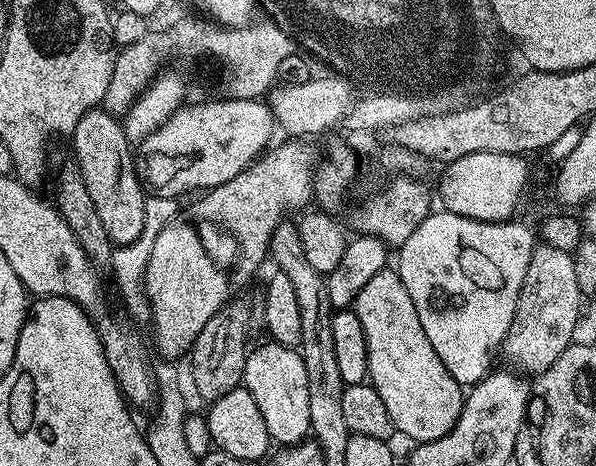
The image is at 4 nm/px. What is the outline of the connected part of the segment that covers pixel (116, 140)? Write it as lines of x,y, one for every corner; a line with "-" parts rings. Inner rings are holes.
104,109
83,113
79,125
75,125
71,142
73,142
73,155
77,158
76,169
83,177
83,183
87,185
87,193
91,193
91,202
95,204
95,209
103,221
103,229
107,229
107,237
111,237
114,245
135,241
143,232
144,205
147,195
143,190
143,180
137,174
134,144
129,142
127,133
122,127
122,120

